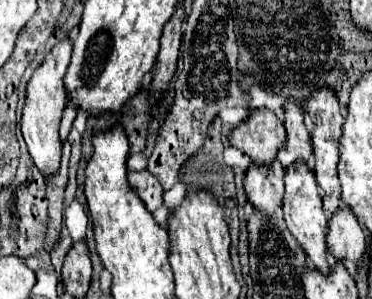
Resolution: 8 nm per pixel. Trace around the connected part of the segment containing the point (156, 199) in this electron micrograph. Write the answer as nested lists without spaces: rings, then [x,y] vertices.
[[[148,170],[130,172],[128,174],[128,182],[130,182],[132,190],[138,194],[138,198],[144,202],[148,212],[154,212],[162,204],[164,190],[162,190],[160,182]]]

